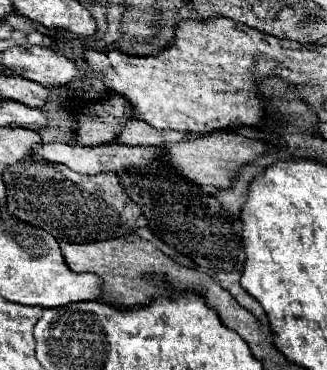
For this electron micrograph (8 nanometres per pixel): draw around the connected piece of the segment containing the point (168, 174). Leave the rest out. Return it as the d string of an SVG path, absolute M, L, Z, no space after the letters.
M37 144L35 154L43 156L49 162L59 162L69 166L71 170L79 174L101 174L101 172L115 172L125 194L139 204L147 228L163 240L167 246L171 246L173 254L171 258L187 268L203 270L211 278L215 278L243 308L247 308L253 316L265 320L265 314L261 314L261 306L255 298L249 296L241 284L241 270L245 262L245 250L243 250L243 236L241 236L241 218L227 214L227 210L221 206L221 202L215 198L213 186L197 186L193 182L187 182L183 174L179 174L163 156L161 146L145 148L145 146L127 146L127 144L103 144L95 148L87 146L69 146L69 144Z

